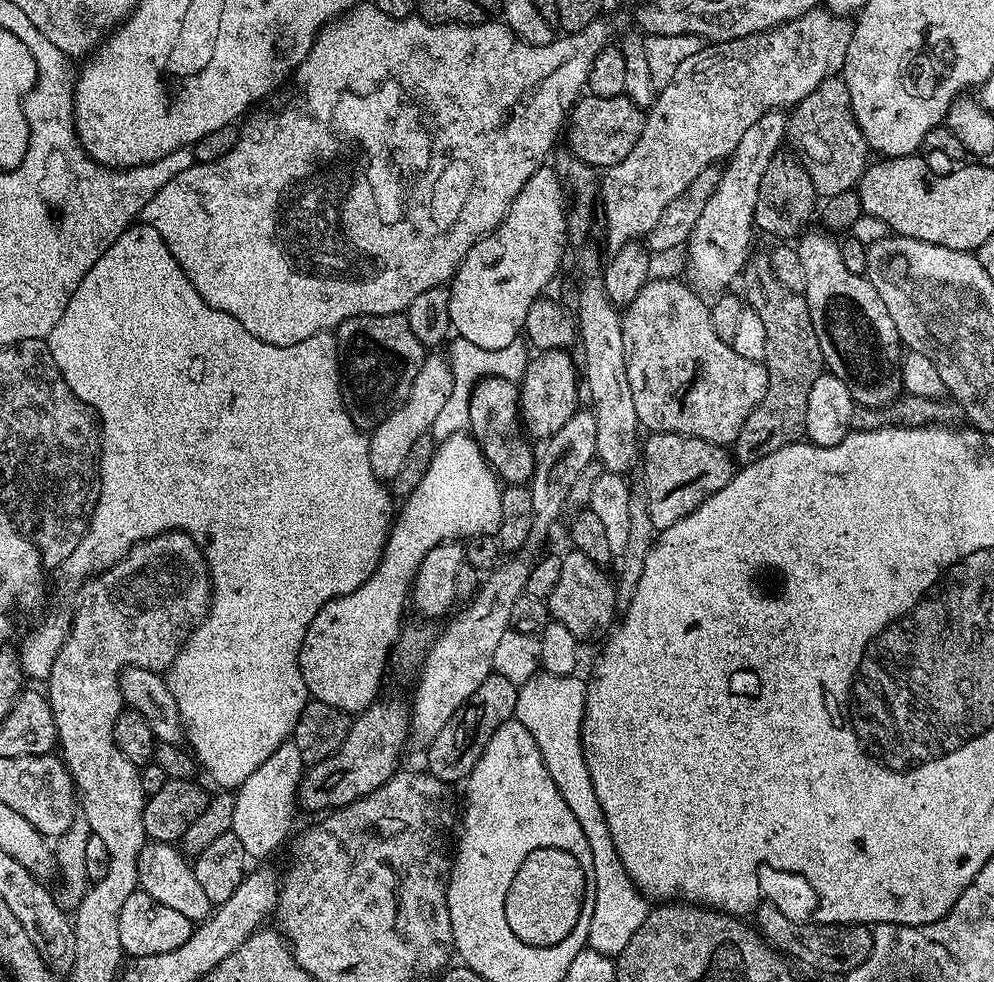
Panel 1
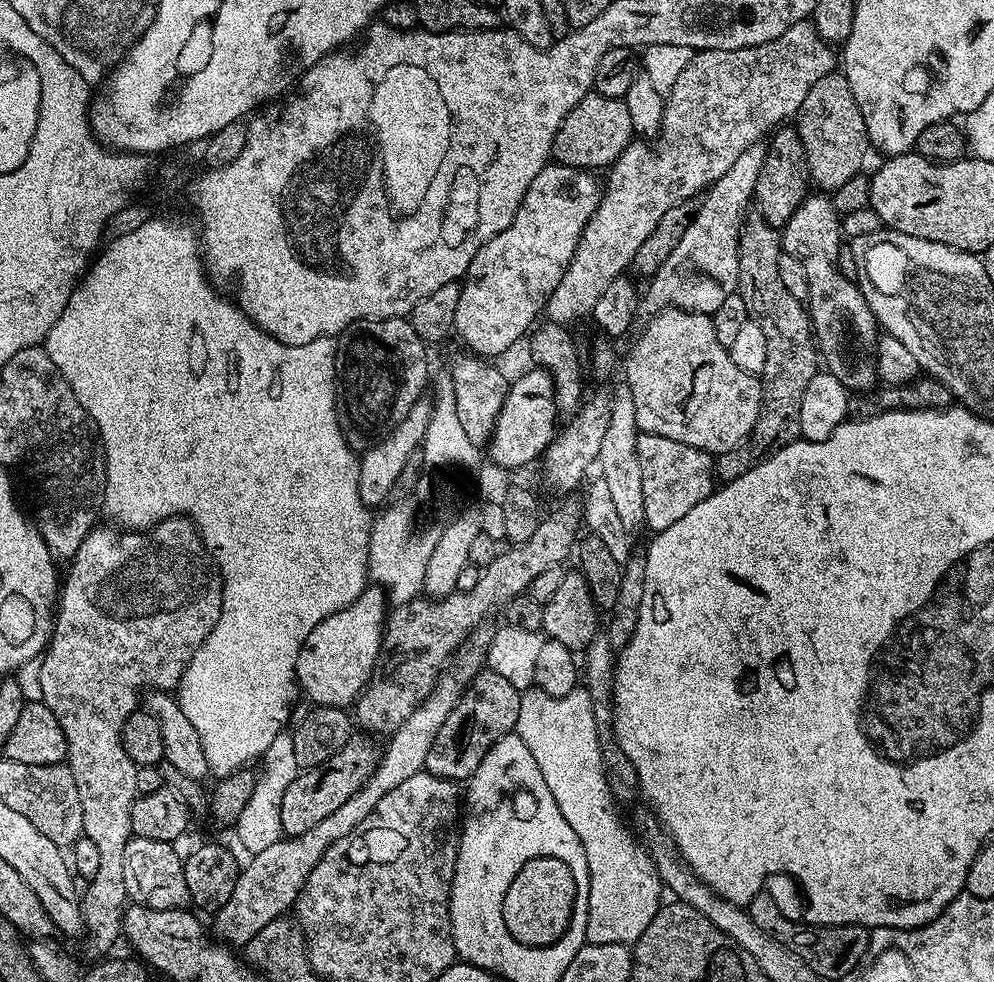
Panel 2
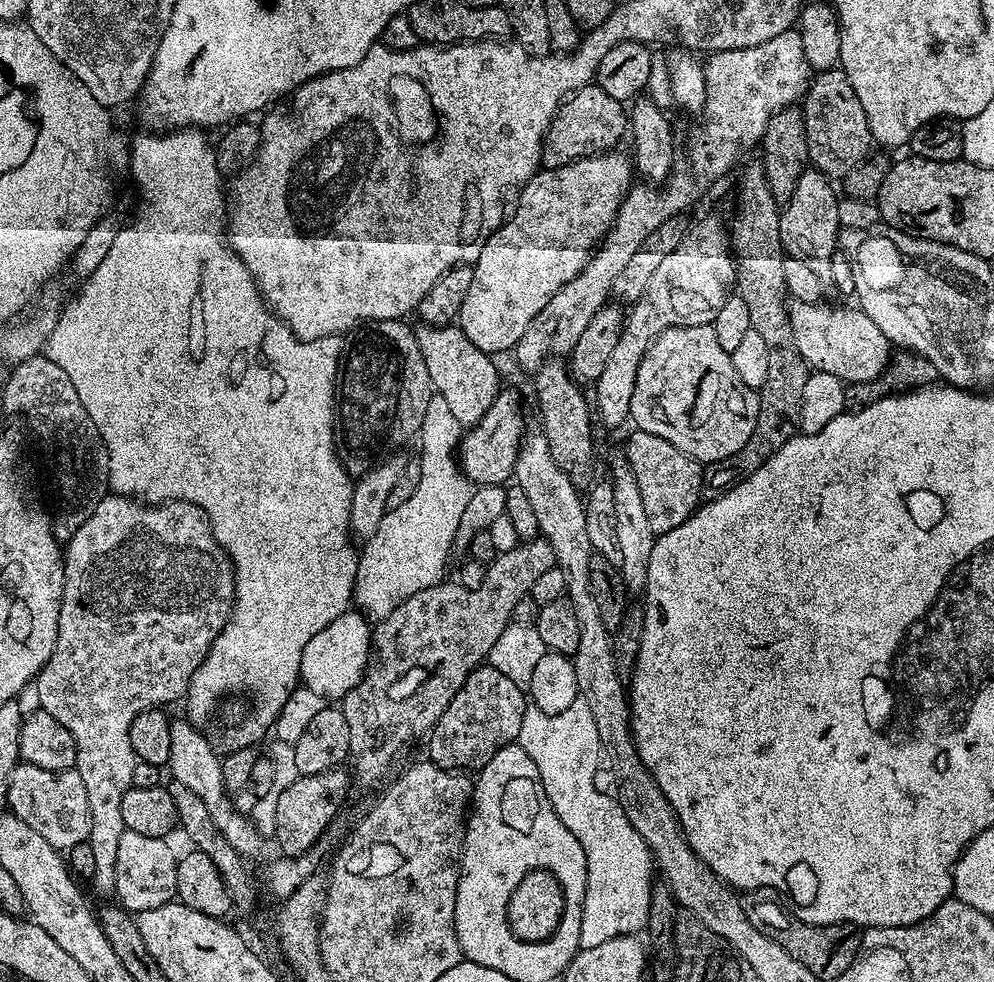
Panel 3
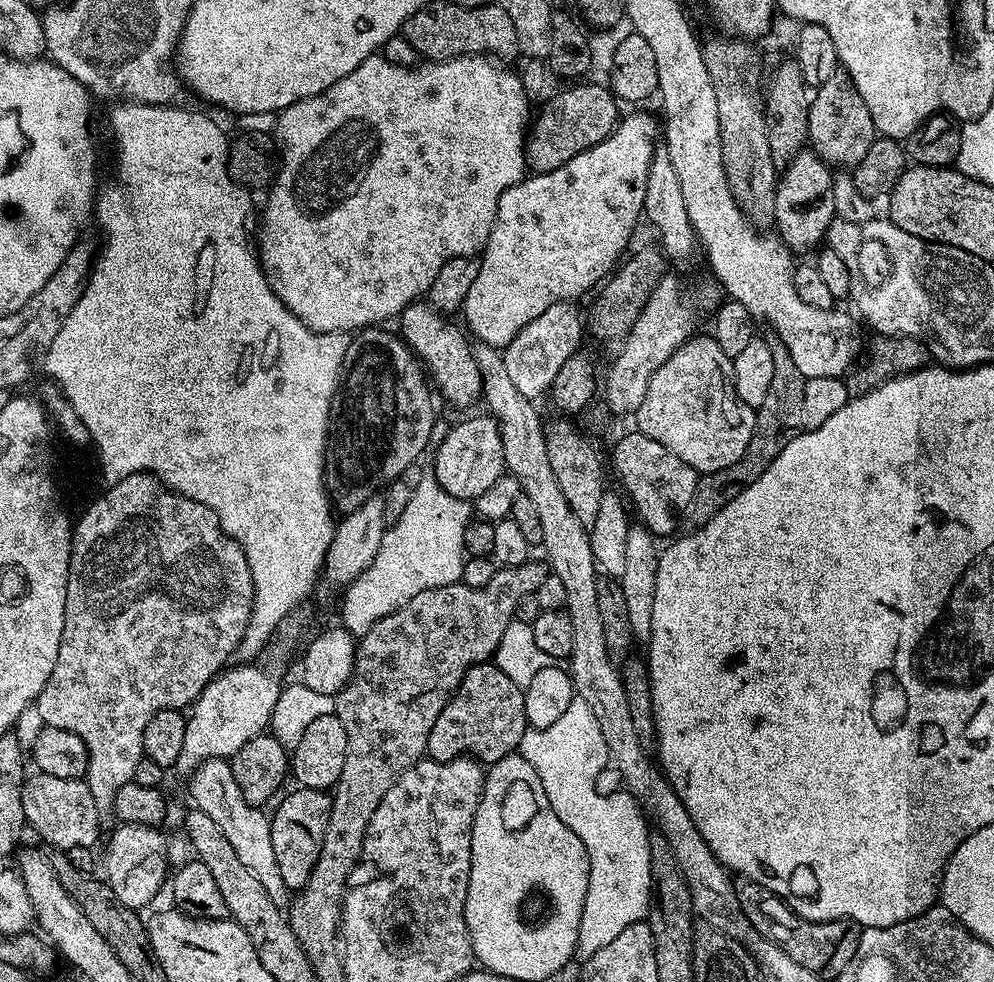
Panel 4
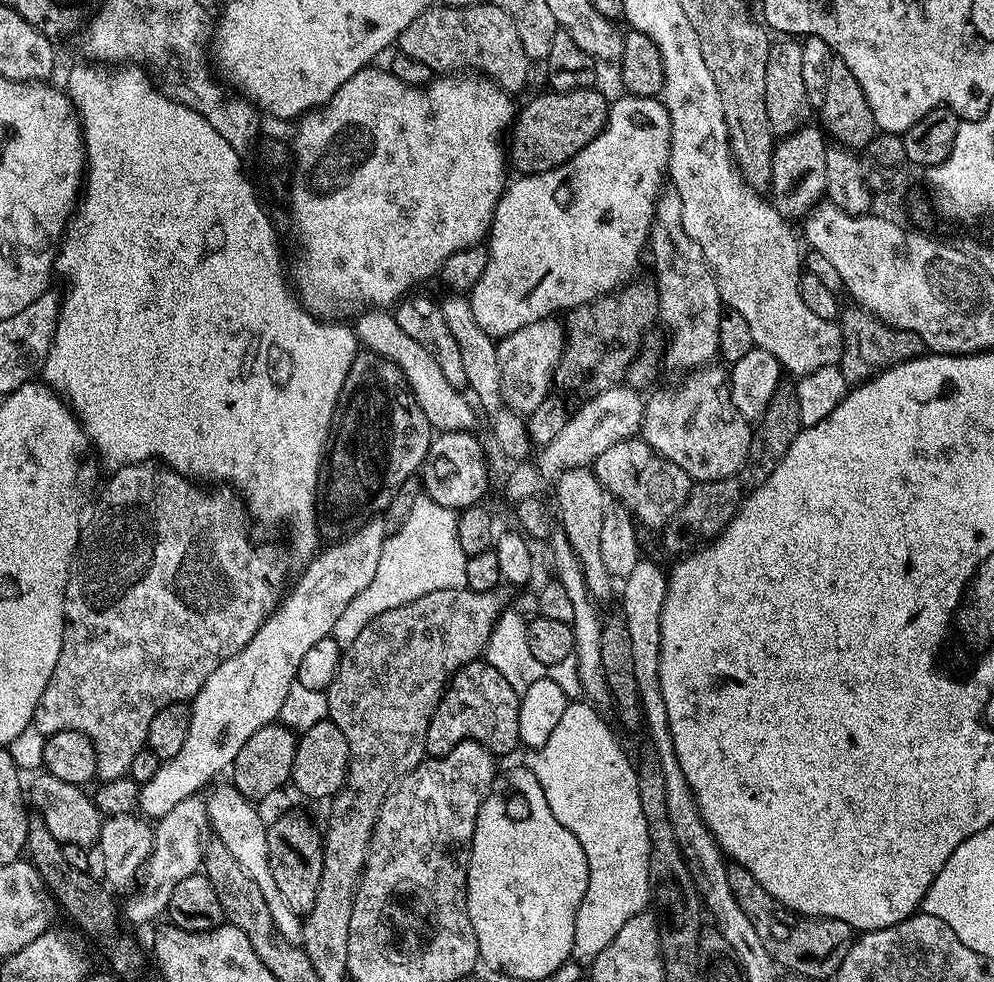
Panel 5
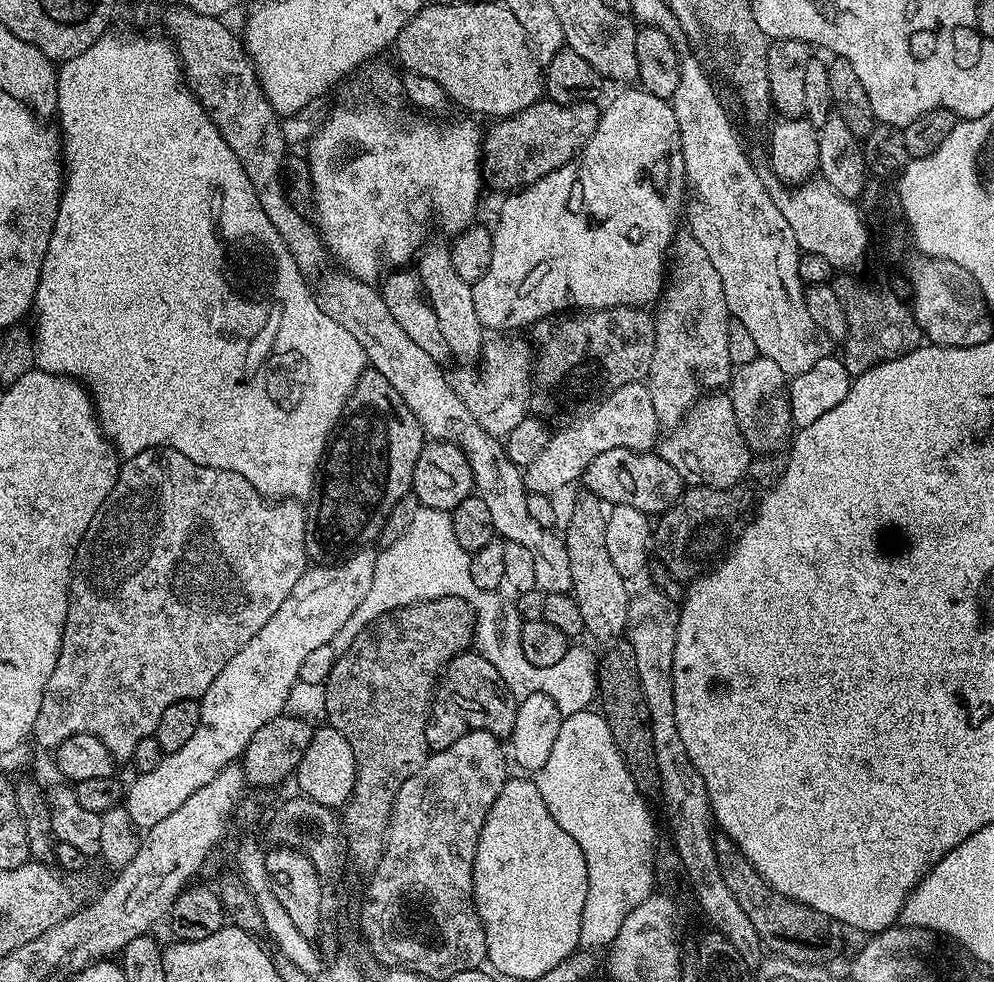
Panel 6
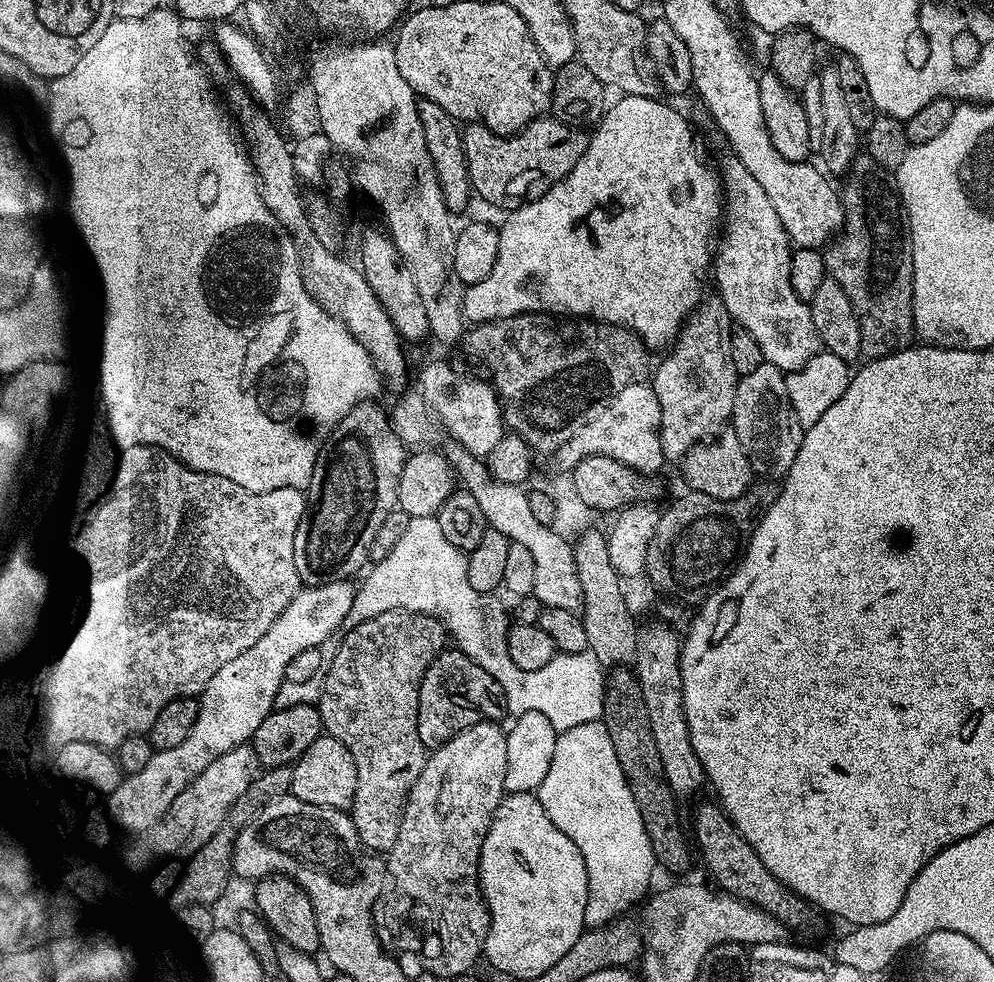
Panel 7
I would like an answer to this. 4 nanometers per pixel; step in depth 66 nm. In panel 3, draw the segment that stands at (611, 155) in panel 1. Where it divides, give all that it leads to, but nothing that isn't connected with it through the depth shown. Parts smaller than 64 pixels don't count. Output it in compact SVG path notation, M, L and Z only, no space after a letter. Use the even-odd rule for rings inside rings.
M593 82L584 88L577 88L554 114L546 130L540 151L540 162L544 168L561 168L583 160L586 156L598 156L615 149L620 139L625 139L630 128L630 116L625 105L610 98L606 90Z

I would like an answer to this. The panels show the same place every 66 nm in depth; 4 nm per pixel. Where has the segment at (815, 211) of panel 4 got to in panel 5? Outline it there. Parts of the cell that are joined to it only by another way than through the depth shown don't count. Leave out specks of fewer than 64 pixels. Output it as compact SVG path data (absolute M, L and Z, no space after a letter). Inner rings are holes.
M805 126L794 134L775 141L772 150L772 182L770 199L772 205L786 218L803 218L825 199L826 154L829 145L819 127ZM772 192L772 193L771 193Z

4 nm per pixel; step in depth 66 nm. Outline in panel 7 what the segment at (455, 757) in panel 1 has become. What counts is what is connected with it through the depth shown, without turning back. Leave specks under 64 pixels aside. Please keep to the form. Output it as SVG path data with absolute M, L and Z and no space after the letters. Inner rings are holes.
M455 646L438 653L420 683L418 738L425 749L438 749L462 730L484 720L503 721L503 716L506 716L504 687L489 672Z

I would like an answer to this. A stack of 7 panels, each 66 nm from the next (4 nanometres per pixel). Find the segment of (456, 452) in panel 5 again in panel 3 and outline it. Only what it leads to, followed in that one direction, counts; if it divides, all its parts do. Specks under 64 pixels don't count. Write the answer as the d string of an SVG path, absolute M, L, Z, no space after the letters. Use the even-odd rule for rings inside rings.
M502 390L494 398L490 410L480 421L471 425L463 433L458 449L458 463L461 472L473 485L503 484L513 479L516 471L516 459L520 453L520 443L526 435L524 416L520 413L520 400L514 393Z

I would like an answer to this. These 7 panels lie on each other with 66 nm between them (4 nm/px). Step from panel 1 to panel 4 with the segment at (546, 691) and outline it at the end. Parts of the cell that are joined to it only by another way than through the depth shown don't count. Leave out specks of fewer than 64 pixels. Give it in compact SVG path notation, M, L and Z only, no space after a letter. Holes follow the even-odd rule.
M578 698L566 706L565 712L545 728L529 727L524 733L518 749L519 755L534 766L538 778L542 778L542 790L546 790L546 798L550 798L550 806L578 838L582 838L582 846L586 846L588 855L588 885L586 898L582 906L582 918L578 922L578 938L576 947L581 961L586 961L602 946L607 946L626 926L641 923L647 917L648 906L652 902L652 879L650 878L650 831L649 821L642 811L641 805L626 790L612 792L603 796L596 789L596 779L600 771L609 767L606 738L602 738L602 730L598 727L598 718L590 711L590 706Z

